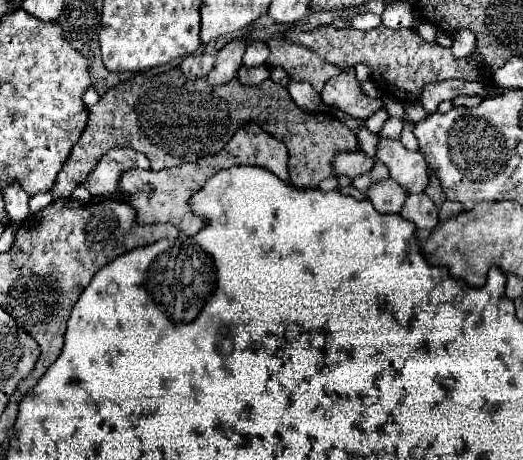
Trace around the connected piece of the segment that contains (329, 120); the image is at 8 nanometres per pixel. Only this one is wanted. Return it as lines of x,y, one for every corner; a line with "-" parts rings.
169,70
155,78
135,74
127,82
119,82
101,100
89,108
85,132
71,148
51,196
71,198
73,188
83,184
97,166
97,160
111,148
133,148
143,152
153,170
173,168
183,162
195,162
213,156
233,138
245,124
257,124
273,138
281,140
289,150
289,174
295,188
317,188
323,178
333,176
331,160
343,150
357,150
357,138
331,112
303,112
295,106
285,86
265,80
257,86
245,86
237,78
223,86
211,86
205,78
187,78
181,70

